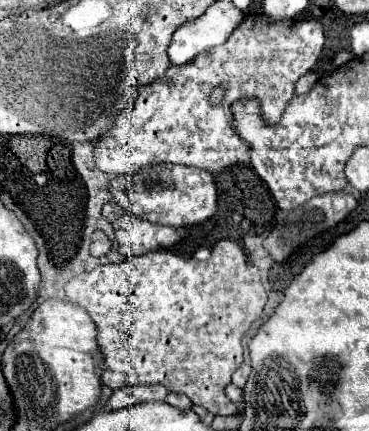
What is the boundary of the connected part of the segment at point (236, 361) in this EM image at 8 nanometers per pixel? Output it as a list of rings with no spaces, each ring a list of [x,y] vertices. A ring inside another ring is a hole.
[[[228,241],[228,243],[216,243],[212,247],[212,257],[208,261],[198,261],[194,257],[180,257],[180,255],[174,255],[170,251],[152,251],[152,253],[146,253],[142,257],[134,257],[134,259],[126,259],[118,265],[100,265],[96,267],[94,271],[90,273],[82,273],[74,279],[70,279],[66,283],[66,297],[84,307],[90,315],[90,319],[94,321],[96,325],[96,343],[98,343],[98,349],[102,351],[102,357],[104,357],[104,373],[102,373],[102,383],[108,385],[110,389],[120,389],[122,385],[128,385],[128,383],[138,383],[138,385],[152,385],[152,383],[160,383],[160,385],[166,385],[170,391],[174,393],[184,393],[186,397],[190,397],[190,401],[194,405],[202,405],[206,407],[210,413],[214,415],[234,415],[238,413],[236,405],[224,395],[224,387],[230,383],[230,377],[232,373],[242,365],[244,361],[244,349],[242,349],[242,335],[250,329],[250,325],[254,321],[260,319],[262,315],[262,309],[266,305],[266,291],[260,283],[260,271],[248,263],[242,247],[236,243],[236,241]],[[240,281],[246,281],[246,289],[234,289]]]

